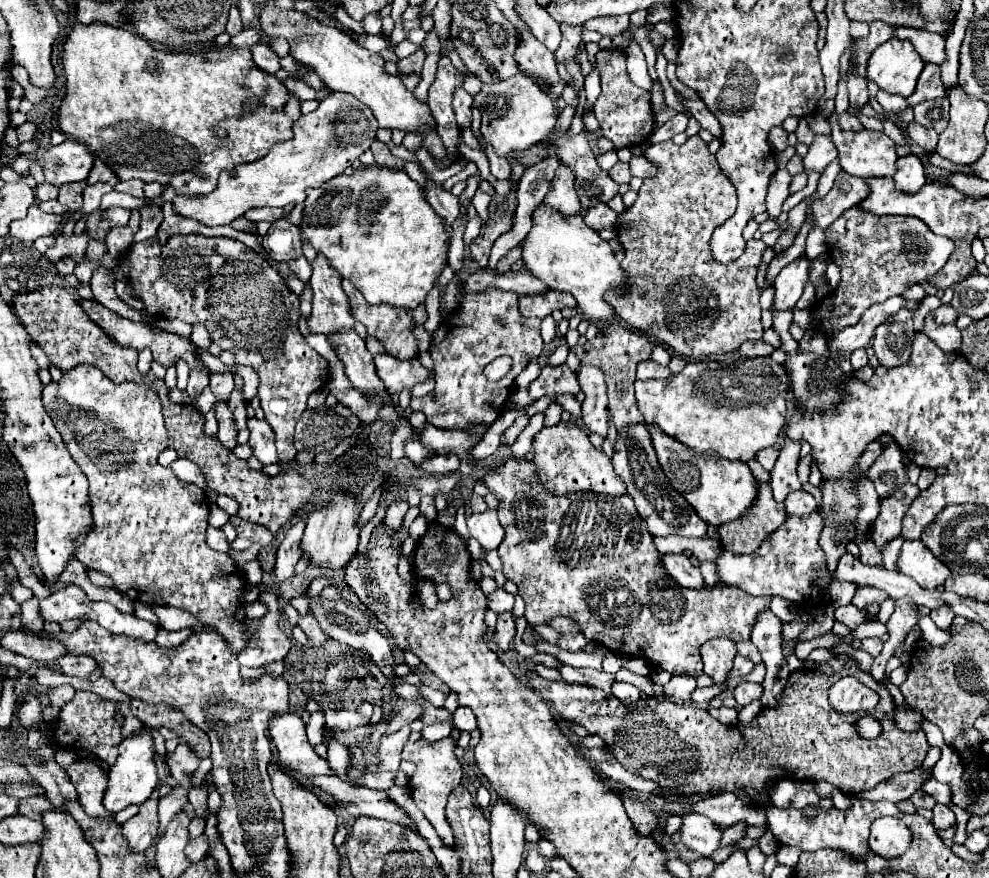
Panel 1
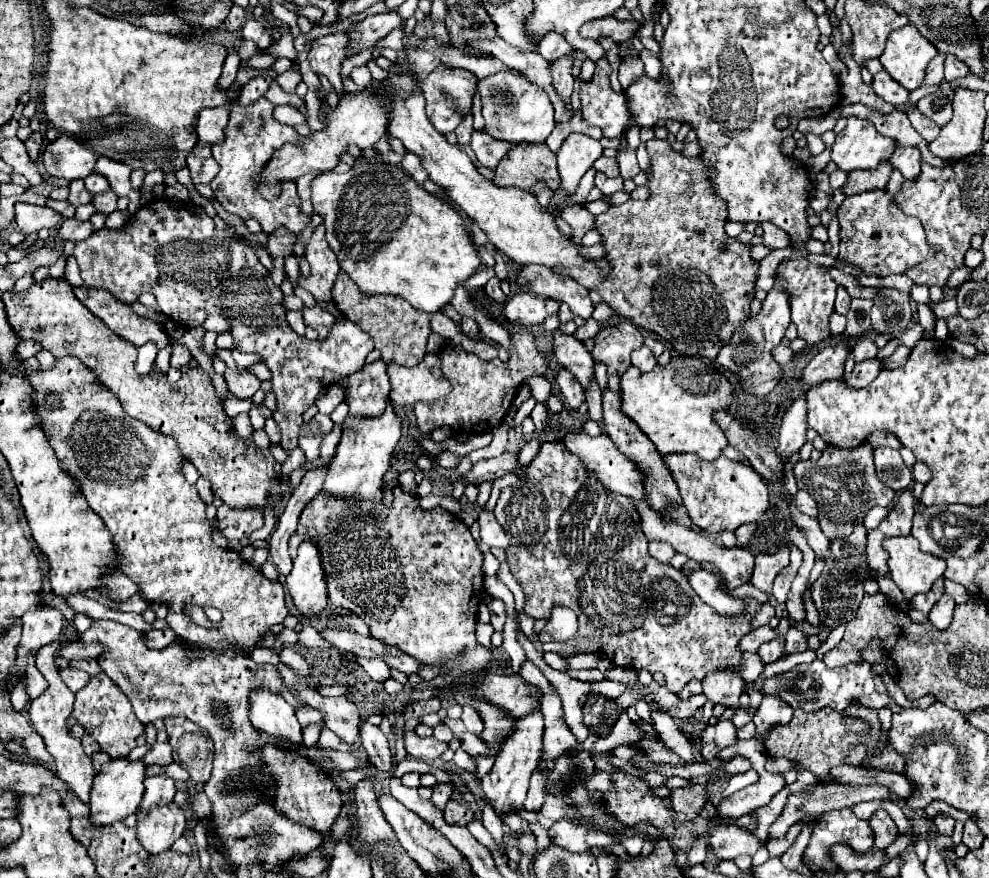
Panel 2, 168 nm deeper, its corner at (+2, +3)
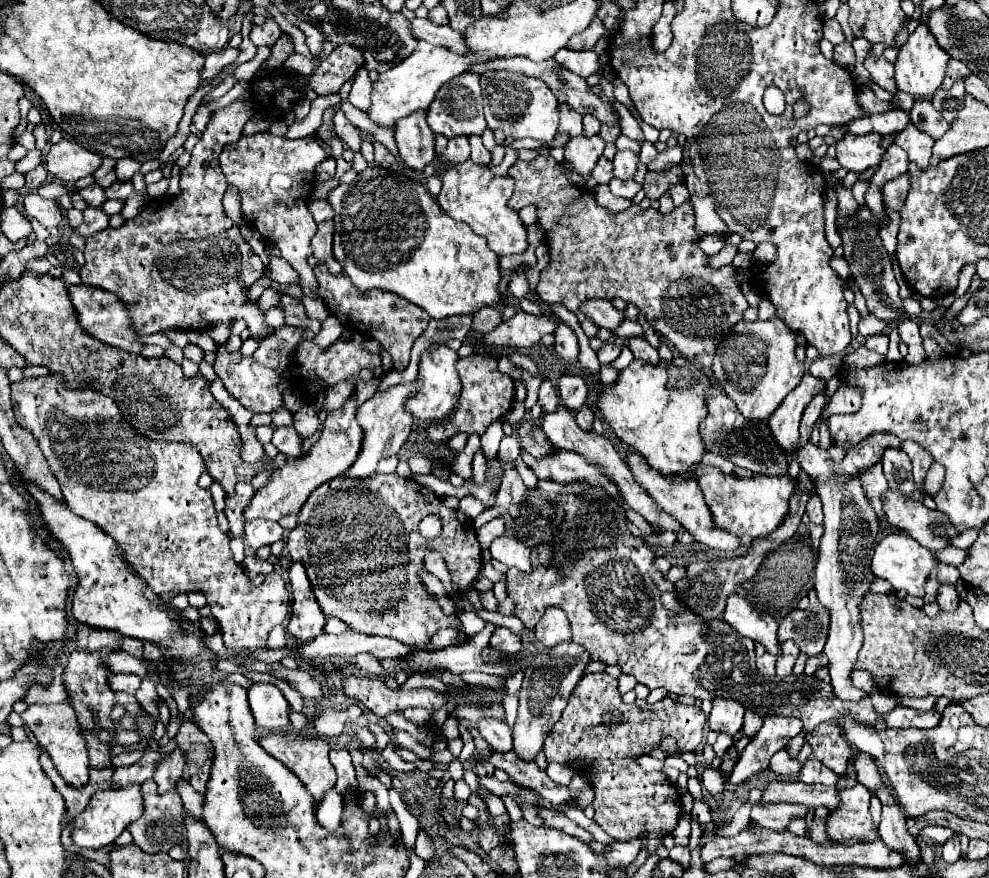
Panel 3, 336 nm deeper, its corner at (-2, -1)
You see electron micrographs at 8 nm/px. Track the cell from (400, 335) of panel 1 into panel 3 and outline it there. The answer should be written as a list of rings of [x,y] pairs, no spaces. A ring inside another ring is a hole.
[[[320,263],[314,267],[314,275],[318,279],[318,295],[324,299],[326,307],[338,317],[338,321],[350,331],[360,331],[362,335],[380,341],[380,345],[390,353],[394,369],[404,369],[410,361],[412,343],[426,329],[430,315],[414,303],[392,295],[390,291],[358,291],[348,279],[348,275],[332,275]]]

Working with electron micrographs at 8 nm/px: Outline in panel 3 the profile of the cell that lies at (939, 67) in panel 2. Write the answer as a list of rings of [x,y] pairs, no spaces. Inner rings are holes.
[[[950,59],[948,61],[948,67],[946,67],[946,77],[942,81],[942,89],[950,89],[952,83],[956,79],[962,79],[964,75],[970,75],[970,69],[962,63],[962,61],[956,61],[956,59]]]

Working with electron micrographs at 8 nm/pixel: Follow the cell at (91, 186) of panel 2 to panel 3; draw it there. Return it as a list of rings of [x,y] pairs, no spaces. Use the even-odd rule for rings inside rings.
[[[104,157],[104,161],[102,161],[102,165],[94,171],[94,179],[96,179],[96,183],[100,185],[100,187],[110,187],[114,181],[116,181],[116,175],[114,175],[114,165],[116,165],[116,161],[114,159],[110,159],[110,157]]]

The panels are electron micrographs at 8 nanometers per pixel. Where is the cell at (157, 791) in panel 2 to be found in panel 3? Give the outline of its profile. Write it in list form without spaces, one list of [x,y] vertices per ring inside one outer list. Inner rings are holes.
[[[174,749],[174,753],[158,765],[154,775],[160,795],[176,789],[176,781],[182,777],[182,769],[184,769],[184,755],[180,749]]]

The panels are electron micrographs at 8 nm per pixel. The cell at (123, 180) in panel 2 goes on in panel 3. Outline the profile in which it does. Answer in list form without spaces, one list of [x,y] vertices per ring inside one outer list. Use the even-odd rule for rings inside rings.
[[[120,159],[116,161],[116,177],[120,181],[130,181],[132,175],[140,169],[140,163],[136,163],[134,159]]]

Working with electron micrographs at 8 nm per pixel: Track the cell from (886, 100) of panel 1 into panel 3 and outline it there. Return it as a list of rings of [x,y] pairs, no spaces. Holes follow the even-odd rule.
[[[868,55],[866,61],[864,61],[864,65],[866,65],[866,69],[870,71],[872,81],[874,81],[876,85],[880,85],[884,91],[888,91],[888,93],[892,93],[892,95],[898,93],[898,85],[896,85],[896,81],[894,81],[894,65],[892,65],[892,63],[888,63],[884,57],[872,59],[872,57]]]

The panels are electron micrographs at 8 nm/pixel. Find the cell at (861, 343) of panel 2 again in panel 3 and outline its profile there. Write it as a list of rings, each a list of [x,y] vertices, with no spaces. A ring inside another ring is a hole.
[[[872,335],[866,339],[866,349],[870,351],[878,351],[880,355],[886,355],[888,351],[888,335]]]

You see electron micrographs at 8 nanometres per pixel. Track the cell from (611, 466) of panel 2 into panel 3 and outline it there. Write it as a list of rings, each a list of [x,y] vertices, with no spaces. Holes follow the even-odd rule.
[[[628,451],[626,455],[626,463],[632,471],[632,477],[636,483],[640,483],[642,489],[646,489],[648,495],[652,495],[652,499],[658,503],[658,507],[662,511],[668,511],[674,519],[678,519],[682,523],[682,527],[692,533],[692,537],[698,543],[704,543],[712,549],[720,549],[724,553],[734,553],[740,547],[740,537],[728,535],[726,531],[720,531],[714,523],[712,523],[712,515],[708,511],[708,505],[704,503],[704,495],[696,483],[696,479],[686,477],[682,473],[678,475],[664,475],[662,471],[656,471],[654,467],[648,465],[648,461],[642,455],[636,455],[634,451]]]

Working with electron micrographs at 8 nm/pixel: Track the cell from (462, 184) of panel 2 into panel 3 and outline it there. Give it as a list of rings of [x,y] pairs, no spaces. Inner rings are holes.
[[[470,159],[456,165],[444,165],[444,171],[436,171],[436,177],[442,179],[442,191],[436,197],[438,205],[456,221],[468,223],[478,235],[486,237],[488,247],[504,257],[514,253],[524,253],[528,248],[528,231],[522,223],[516,209],[507,205],[508,188],[514,186],[509,175],[496,176],[490,173],[488,167],[476,165]]]

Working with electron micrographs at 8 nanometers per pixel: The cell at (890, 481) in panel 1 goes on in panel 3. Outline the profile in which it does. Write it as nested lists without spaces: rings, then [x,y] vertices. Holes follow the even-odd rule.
[[[894,447],[886,449],[882,455],[882,467],[890,489],[896,489],[906,497],[914,491],[910,459],[902,449],[894,449]]]

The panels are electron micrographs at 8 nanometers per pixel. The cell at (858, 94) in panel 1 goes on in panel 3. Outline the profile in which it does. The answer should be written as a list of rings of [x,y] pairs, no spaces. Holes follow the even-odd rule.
[[[846,133],[836,143],[836,159],[838,163],[854,173],[862,173],[866,169],[878,167],[884,155],[882,135],[880,133],[866,133],[866,135],[852,135]]]

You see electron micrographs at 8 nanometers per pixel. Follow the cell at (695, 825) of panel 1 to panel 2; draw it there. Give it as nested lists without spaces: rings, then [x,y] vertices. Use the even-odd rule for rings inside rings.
[[[714,825],[710,831],[710,847],[720,859],[736,859],[738,855],[754,855],[766,841],[734,825]]]

